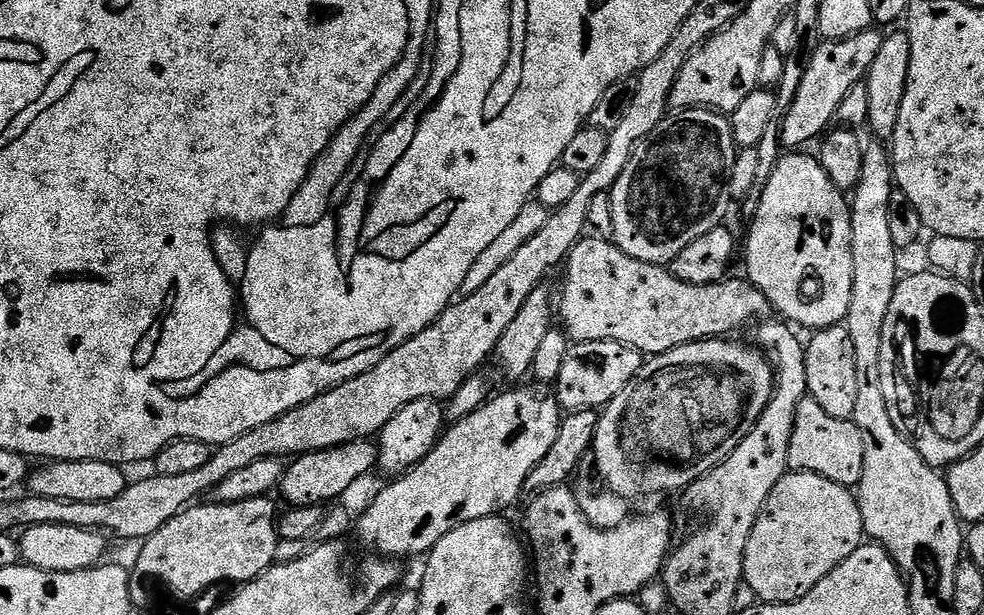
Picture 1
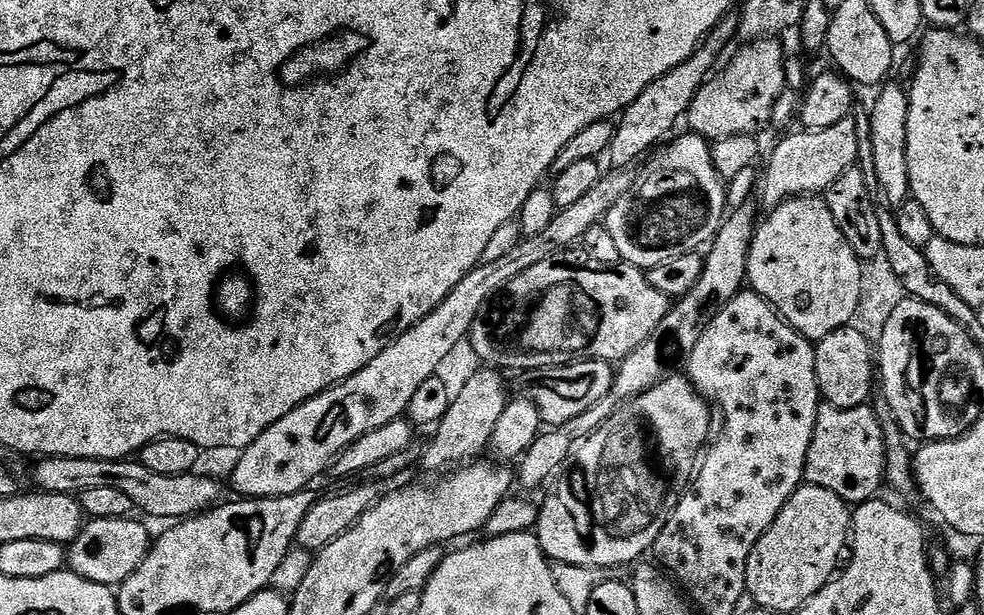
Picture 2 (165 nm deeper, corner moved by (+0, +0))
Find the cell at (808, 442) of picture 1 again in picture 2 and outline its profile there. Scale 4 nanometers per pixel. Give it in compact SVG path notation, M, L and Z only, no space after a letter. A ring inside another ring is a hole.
M821 403L818 422L814 426L814 438L810 444L810 454L806 462L804 478L807 483L838 494L849 506L859 506L881 495L880 487L886 484L888 467L888 447L884 441L884 426L881 417L876 417L872 406L863 408L835 408L830 403Z

